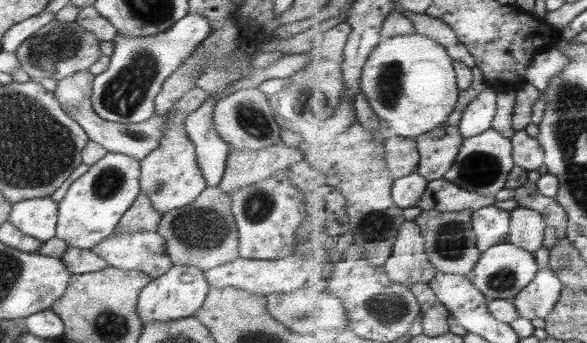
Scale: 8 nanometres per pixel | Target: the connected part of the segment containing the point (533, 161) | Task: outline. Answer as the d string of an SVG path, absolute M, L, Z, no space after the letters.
M517 131L513 139L514 160L516 166L526 170L538 170L546 165L547 154L538 137L532 137L528 131Z

